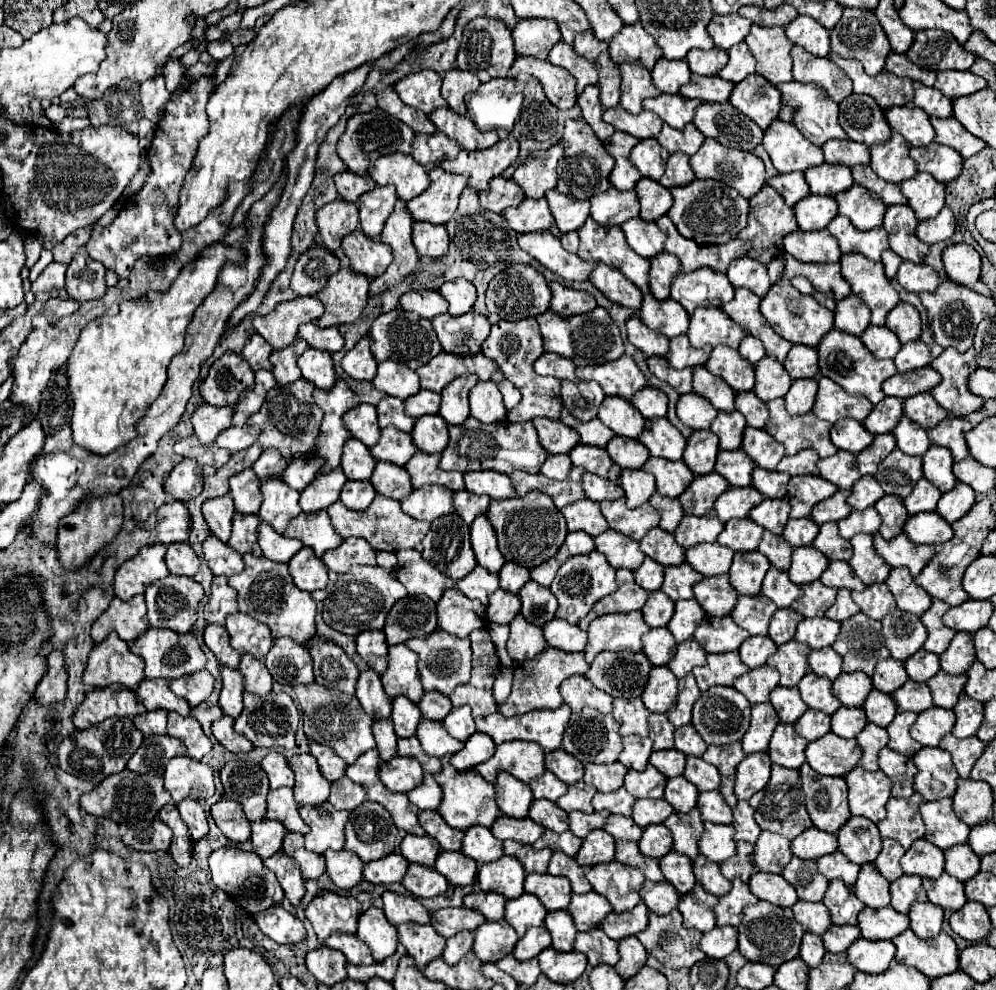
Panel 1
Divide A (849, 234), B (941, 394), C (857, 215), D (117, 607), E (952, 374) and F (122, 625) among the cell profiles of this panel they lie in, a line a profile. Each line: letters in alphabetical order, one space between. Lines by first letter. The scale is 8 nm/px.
A
B E
C
D F

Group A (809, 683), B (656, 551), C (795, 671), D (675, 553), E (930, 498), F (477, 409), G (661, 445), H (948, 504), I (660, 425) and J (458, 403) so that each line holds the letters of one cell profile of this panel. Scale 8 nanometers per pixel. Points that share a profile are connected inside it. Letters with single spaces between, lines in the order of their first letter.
A
B D
C
E
F
G I
H
J

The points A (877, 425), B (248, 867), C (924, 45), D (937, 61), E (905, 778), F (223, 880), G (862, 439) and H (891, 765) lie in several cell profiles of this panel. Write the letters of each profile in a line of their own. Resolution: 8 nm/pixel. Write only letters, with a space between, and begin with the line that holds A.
A
B F
C D
E H
G

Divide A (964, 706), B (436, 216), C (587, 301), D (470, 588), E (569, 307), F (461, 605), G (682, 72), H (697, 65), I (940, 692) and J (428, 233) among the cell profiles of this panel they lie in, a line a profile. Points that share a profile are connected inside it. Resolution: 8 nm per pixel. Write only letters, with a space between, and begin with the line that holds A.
A
B
C E
D
F
G
H
I
J

